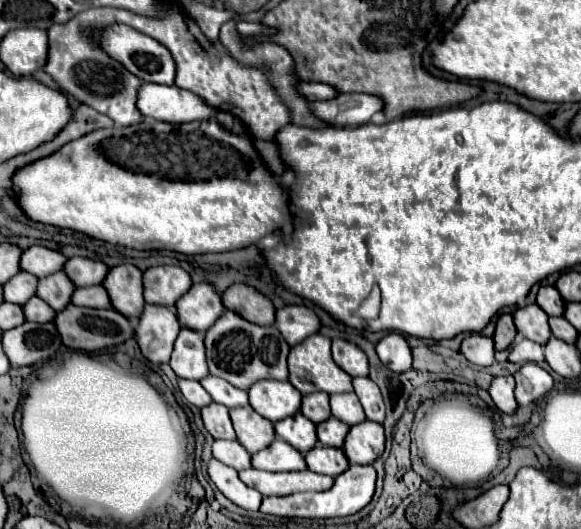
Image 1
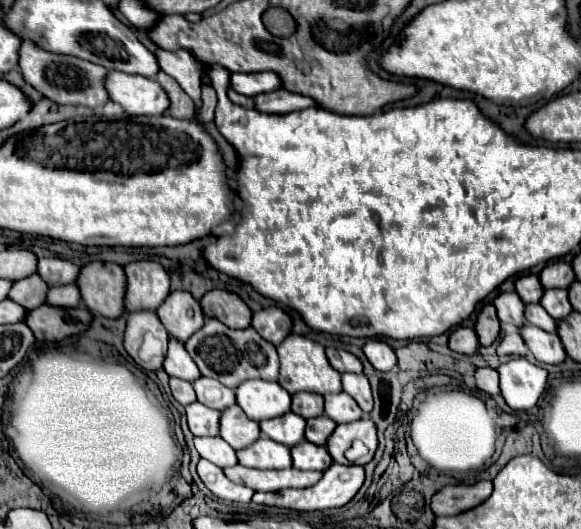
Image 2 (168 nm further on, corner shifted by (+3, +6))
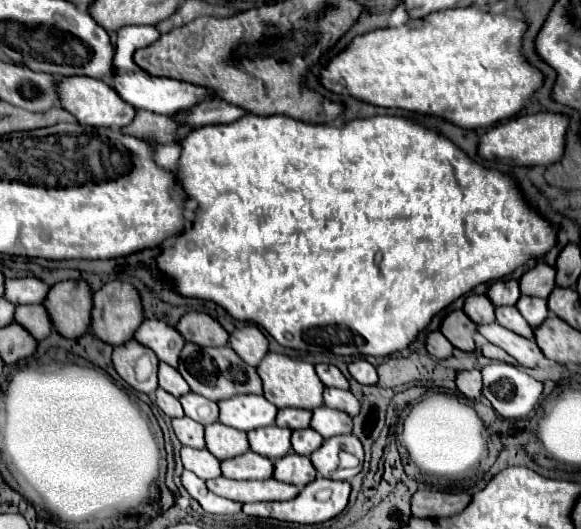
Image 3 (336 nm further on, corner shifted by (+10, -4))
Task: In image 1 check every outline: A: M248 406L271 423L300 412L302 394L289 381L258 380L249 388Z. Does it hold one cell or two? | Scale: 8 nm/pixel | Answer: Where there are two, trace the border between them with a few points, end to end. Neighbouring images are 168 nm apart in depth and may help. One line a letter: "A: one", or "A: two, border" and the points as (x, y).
A: one

